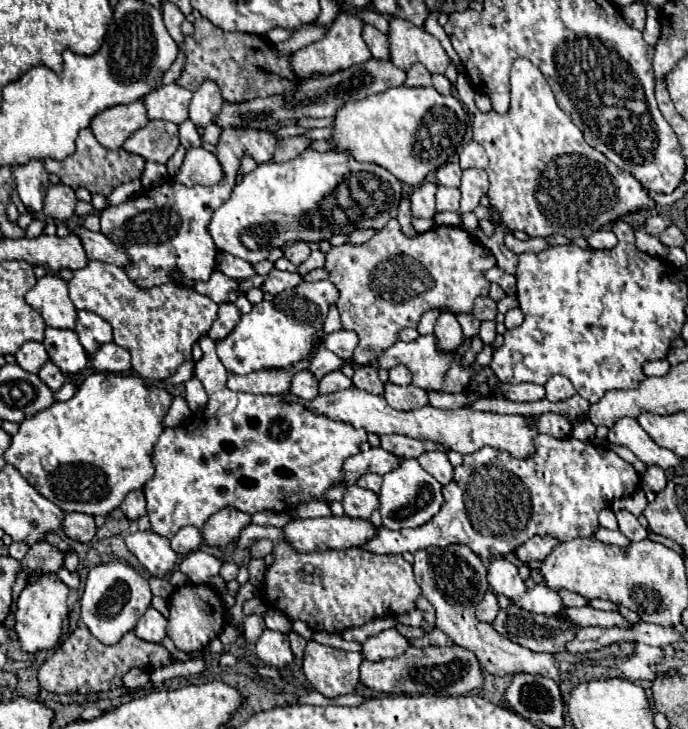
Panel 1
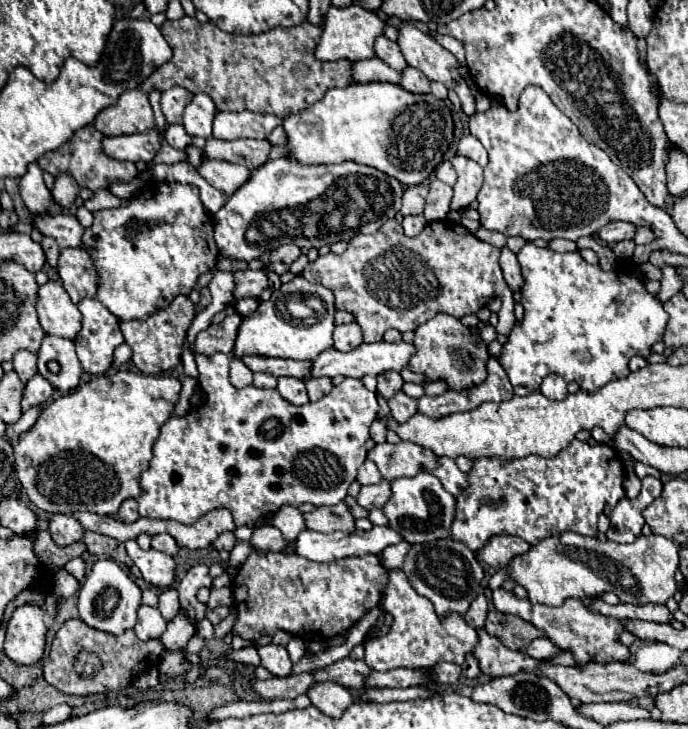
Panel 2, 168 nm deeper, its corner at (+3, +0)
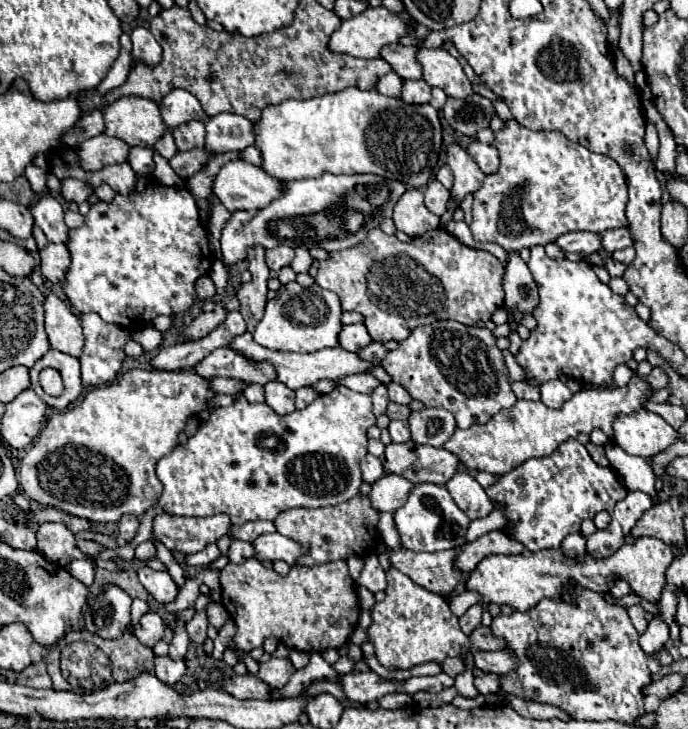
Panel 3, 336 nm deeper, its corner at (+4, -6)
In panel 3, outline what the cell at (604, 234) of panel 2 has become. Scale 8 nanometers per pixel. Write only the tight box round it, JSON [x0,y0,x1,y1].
[556,231,602,253]

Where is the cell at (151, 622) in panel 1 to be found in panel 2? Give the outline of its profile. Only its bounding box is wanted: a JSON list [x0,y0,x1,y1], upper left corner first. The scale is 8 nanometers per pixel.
[135,605,167,641]

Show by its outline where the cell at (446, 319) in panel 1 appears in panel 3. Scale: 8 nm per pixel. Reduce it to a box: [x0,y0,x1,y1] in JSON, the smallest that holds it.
[382,321,516,429]

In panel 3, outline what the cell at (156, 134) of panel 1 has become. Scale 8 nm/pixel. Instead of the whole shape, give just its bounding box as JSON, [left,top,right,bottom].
[78,133,130,171]

